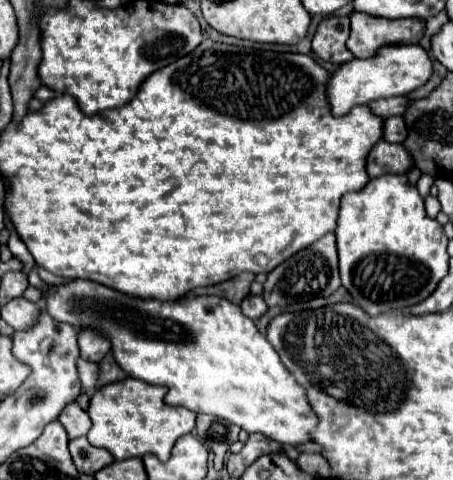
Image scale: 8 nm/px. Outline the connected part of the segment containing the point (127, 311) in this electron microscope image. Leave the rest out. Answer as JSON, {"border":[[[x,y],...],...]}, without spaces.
{"border":[[[36,267],[30,271],[28,279],[32,287],[42,291],[42,305],[54,321],[68,323],[74,329],[92,329],[100,337],[108,339],[116,363],[130,377],[168,387],[168,405],[186,407],[194,413],[220,415],[248,433],[262,433],[286,445],[306,443],[310,431],[316,429],[318,419],[312,407],[308,407],[304,389],[296,383],[296,379],[292,379],[292,375],[288,375],[288,369],[282,365],[274,347],[262,333],[258,333],[256,325],[240,311],[238,305],[232,305],[216,295],[186,295],[186,301],[182,303],[158,299],[142,301],[86,279],[74,279],[64,285],[48,285],[38,277]]]}

